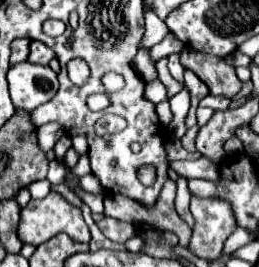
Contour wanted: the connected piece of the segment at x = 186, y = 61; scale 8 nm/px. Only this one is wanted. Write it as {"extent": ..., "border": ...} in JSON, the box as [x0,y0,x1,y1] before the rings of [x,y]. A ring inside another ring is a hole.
{"extent":[181,47,241,97],"border":[[[183,47],[181,53],[181,65],[189,71],[193,71],[211,91],[211,95],[225,95],[235,97],[241,89],[241,81],[235,75],[235,69],[225,59],[211,59],[211,61],[195,61],[195,51],[189,47]]]}

